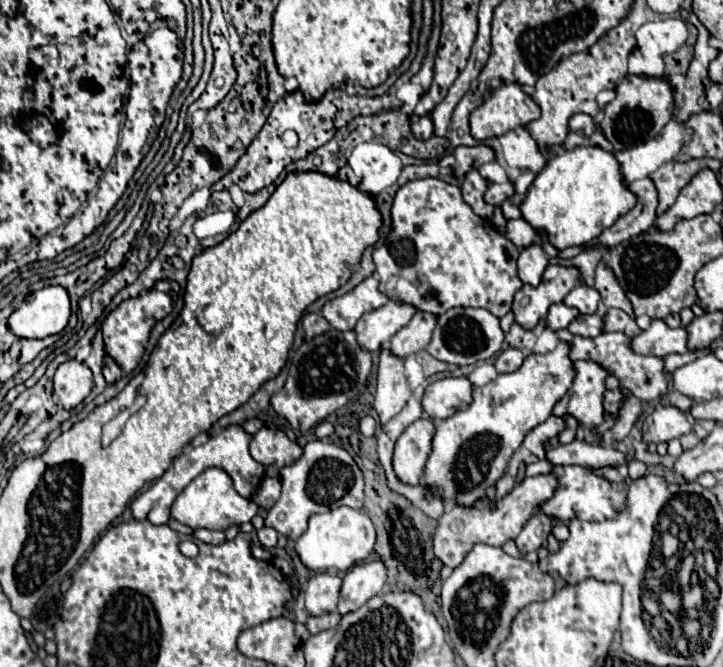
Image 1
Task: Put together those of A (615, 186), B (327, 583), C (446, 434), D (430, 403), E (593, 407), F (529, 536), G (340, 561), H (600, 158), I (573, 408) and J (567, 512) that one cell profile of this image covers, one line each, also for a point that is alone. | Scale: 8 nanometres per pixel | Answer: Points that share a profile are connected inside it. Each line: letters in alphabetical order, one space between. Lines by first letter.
A H
B
C
D
E I
F
G
J

